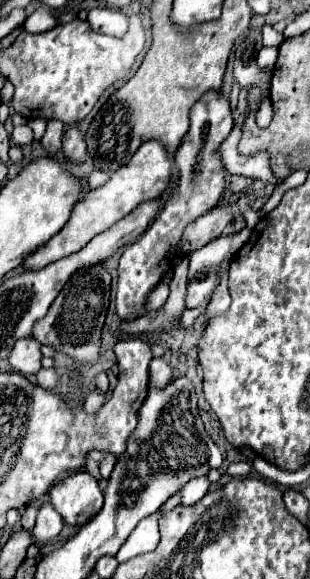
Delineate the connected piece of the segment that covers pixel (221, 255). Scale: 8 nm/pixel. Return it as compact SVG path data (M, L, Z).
M242 228L236 234L220 236L204 248L188 254L188 308L198 308L212 296L214 288L218 286L218 274L222 272L222 260L230 260L238 252L238 248L248 242L250 234L250 228Z

